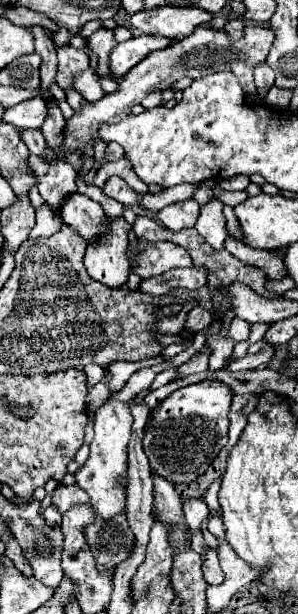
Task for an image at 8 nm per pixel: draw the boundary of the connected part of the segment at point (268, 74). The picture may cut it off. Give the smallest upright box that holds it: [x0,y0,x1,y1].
[253,61,275,89]

